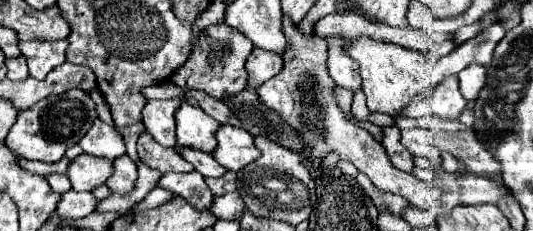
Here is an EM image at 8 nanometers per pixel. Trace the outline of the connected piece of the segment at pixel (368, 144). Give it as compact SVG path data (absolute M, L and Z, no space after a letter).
M284 16L284 34L288 36L288 42L292 44L290 50L284 54L284 68L278 76L272 80L264 82L256 92L260 100L276 110L286 124L298 130L302 136L304 144L308 144L308 154L314 158L324 158L328 152L338 152L340 158L350 160L360 172L364 172L372 184L384 192L392 192L398 196L404 196L412 206L430 210L430 196L432 188L430 184L418 180L410 172L402 172L392 166L388 160L388 154L384 146L380 146L366 130L360 126L354 126L350 120L344 118L342 110L336 104L334 98L334 82L328 76L326 68L326 56L328 56L328 46L326 40L320 36L306 38L298 32L298 26L290 22L288 16Z

